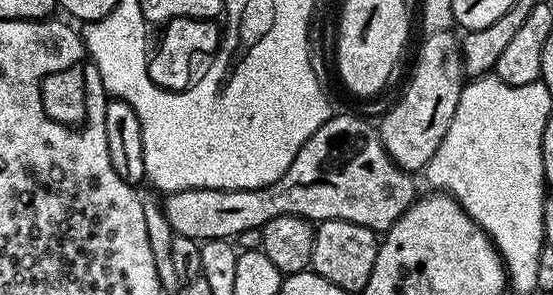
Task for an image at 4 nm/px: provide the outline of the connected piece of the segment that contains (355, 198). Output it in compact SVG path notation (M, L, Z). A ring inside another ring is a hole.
M335 113L302 143L296 160L288 164L280 180L251 190L171 190L161 199L161 203L164 216L168 216L168 224L175 234L188 236L199 244L212 240L234 240L237 234L246 234L249 230L261 231L262 226L268 224L268 220L276 220L276 216L305 218L311 224L344 220L375 232L385 232L414 203L416 191L410 178L413 177L401 170L388 156L382 143L382 135L375 127L373 130L364 119L357 118L354 114Z

